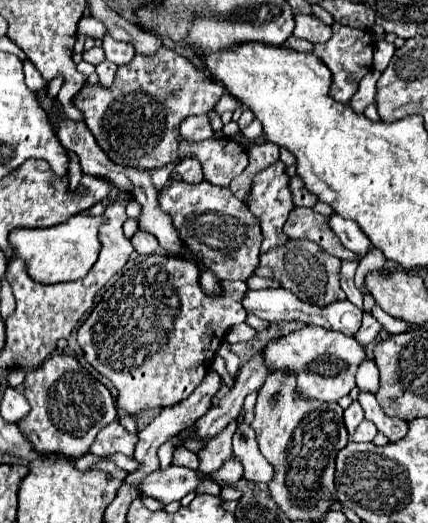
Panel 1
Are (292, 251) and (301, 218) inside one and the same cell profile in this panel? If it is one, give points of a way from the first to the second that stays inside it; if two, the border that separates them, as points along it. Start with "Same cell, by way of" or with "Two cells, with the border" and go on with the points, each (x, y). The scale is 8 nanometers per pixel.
Two cells, with the border (289, 239), (310, 239), (310, 241), (320, 245), (324, 251), (341, 260)

